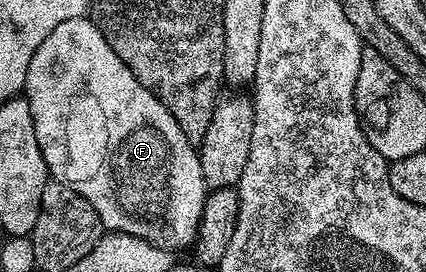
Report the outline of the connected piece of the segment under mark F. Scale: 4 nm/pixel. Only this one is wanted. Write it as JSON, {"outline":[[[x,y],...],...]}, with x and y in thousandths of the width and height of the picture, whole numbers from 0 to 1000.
{"outline":[[[211,63],[153,74],[148,85],[134,88],[134,103],[124,103],[124,118],[115,118],[115,132],[106,132],[106,147],[96,147],[96,176],[87,176],[87,191],[77,191],[77,221],[68,221],[68,265],[59,279],[54,331],[68,382],[68,412],[77,426],[87,529],[101,563],[113,643],[127,665],[157,680],[171,706],[195,721],[228,779],[244,849],[322,868],[331,882],[354,890],[369,912],[404,926],[430,919],[437,904],[439,915],[455,908],[462,838],[472,809],[472,765],[481,765],[481,735],[491,710],[491,688],[481,676],[481,647],[472,632],[465,548],[439,511],[434,485],[425,485],[425,456],[415,456],[415,441],[406,441],[397,397],[387,397],[387,382],[378,382],[378,368],[369,353],[359,353],[350,338],[350,324],[331,313],[322,279],[312,279],[312,265],[303,265],[303,250],[289,232],[284,206],[275,206],[275,191],[265,191],[265,176],[256,176],[246,132],[237,132],[237,118],[223,99]]]}

